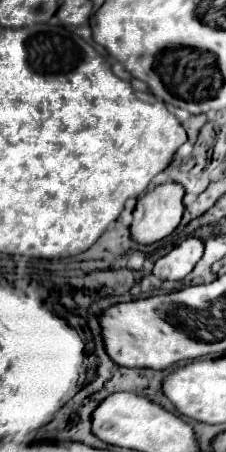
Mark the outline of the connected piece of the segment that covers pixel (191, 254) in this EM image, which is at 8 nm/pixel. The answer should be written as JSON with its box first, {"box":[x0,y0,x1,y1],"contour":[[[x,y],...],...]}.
{"box":[152,237,204,279],"contour":[[[190,237],[182,241],[176,249],[172,249],[168,255],[160,257],[154,263],[152,273],[160,279],[184,279],[200,261],[202,253],[204,253],[204,239]]]}

